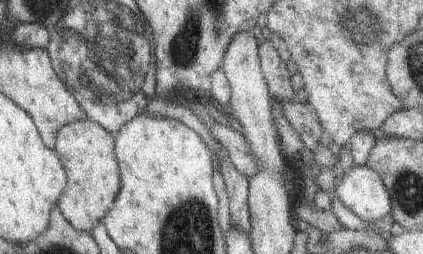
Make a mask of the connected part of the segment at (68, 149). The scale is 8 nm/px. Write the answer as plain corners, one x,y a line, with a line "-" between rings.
89,119
67,123
55,135
53,151
59,157
63,171
67,175
67,185
55,205
59,207
63,217
79,231
89,233
93,225
103,219
103,215
107,213
121,189
119,167
113,157
113,147
115,137

